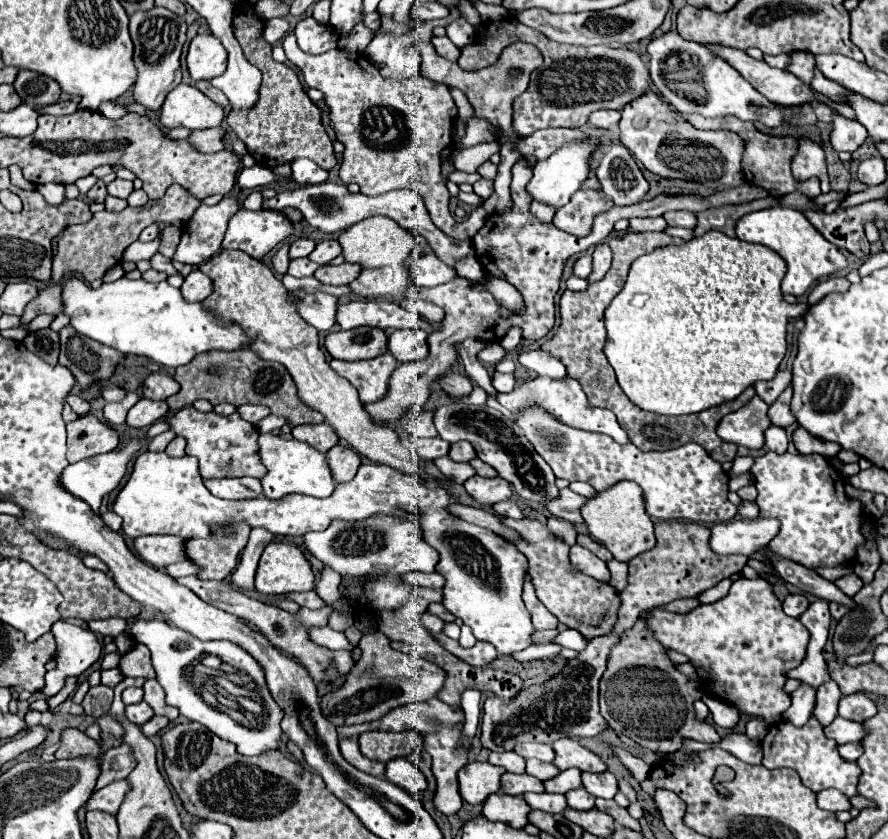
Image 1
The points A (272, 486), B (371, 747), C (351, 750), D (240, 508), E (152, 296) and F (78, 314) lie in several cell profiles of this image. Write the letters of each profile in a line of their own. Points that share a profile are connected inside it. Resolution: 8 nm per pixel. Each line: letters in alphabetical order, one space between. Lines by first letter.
A
B
C
D
E F

